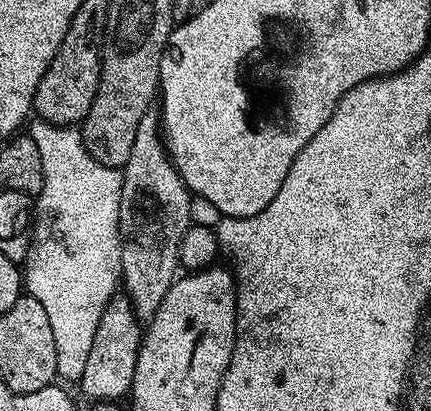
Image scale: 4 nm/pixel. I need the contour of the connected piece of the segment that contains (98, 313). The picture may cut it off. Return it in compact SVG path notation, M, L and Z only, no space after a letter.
M36 120L27 127L26 134L34 140L34 144L38 144L44 183L42 192L34 202L32 247L28 249L27 259L22 266L24 285L27 293L38 300L42 308L46 308L50 329L54 331L54 348L58 348L57 375L61 379L65 378L65 383L76 384L86 369L86 359L94 345L94 332L98 332L98 320L102 320L102 312L117 293L122 278L118 208L124 176L117 167L98 164L98 160L90 156L79 129Z

